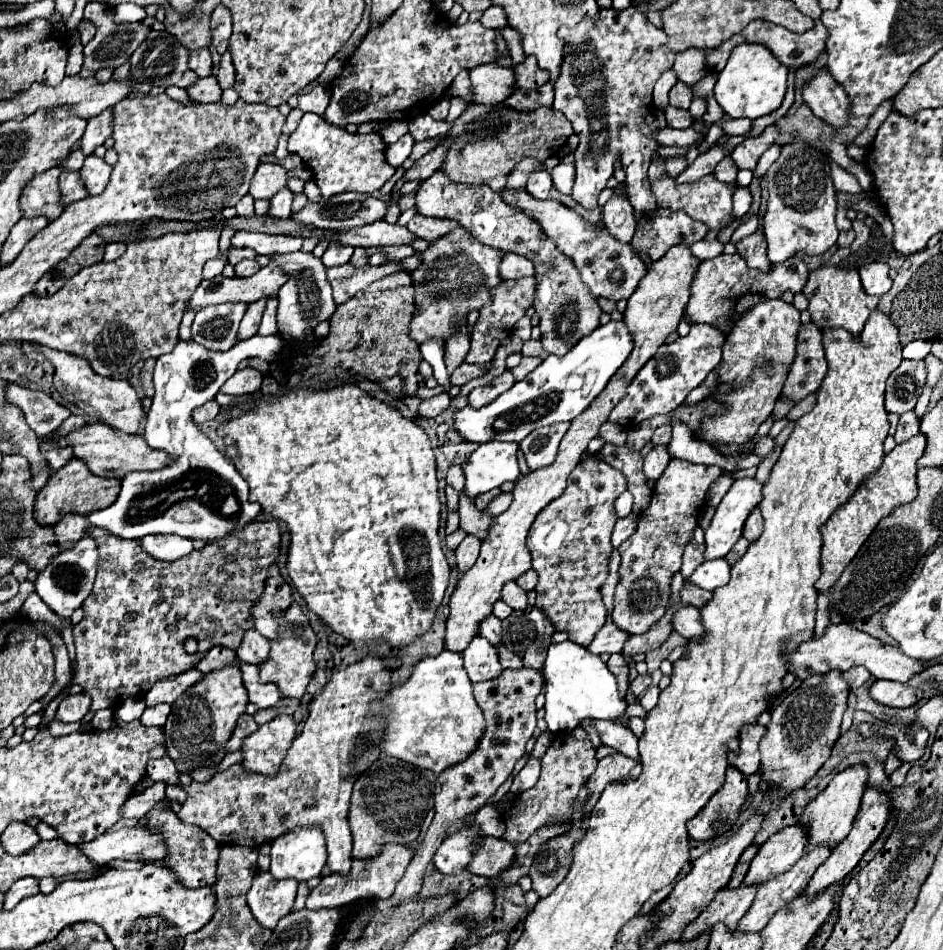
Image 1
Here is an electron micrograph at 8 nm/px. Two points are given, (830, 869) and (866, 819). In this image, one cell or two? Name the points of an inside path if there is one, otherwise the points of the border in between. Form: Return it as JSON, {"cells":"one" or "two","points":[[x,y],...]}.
{"cells":"one","points":[[853,847]]}

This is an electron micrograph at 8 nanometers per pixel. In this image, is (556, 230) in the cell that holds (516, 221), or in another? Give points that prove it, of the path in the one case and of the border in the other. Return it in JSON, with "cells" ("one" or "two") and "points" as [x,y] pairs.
{"cells":"two","points":[[507,204],[518,211],[524,212],[529,218],[532,218],[539,224],[540,229],[553,242],[556,242],[557,248],[560,250]]}

